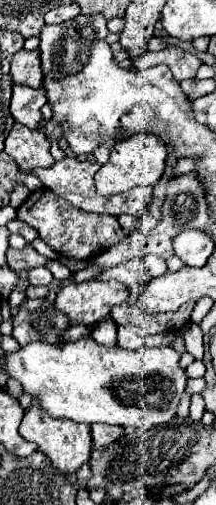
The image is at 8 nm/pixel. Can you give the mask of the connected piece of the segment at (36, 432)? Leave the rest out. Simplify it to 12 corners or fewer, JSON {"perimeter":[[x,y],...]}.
{"perimeter":[[33,400],[19,434],[63,474],[91,456],[87,424],[51,418]]}

